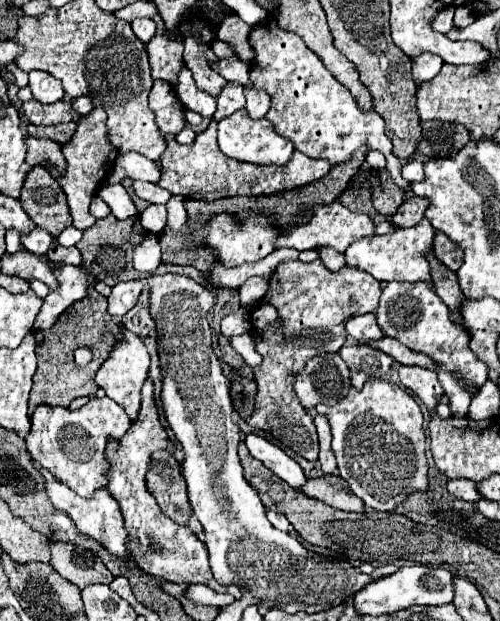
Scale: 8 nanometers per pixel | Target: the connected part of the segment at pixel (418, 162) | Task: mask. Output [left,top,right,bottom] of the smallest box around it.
[402,157,424,183]

